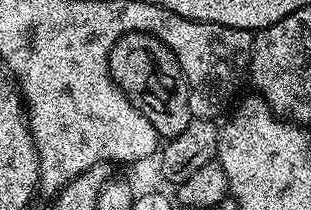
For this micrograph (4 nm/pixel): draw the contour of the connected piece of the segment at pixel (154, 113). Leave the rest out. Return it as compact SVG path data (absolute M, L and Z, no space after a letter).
M126 32L110 50L108 73L122 94L154 126L157 137L174 140L194 118L194 109L188 97L188 79L174 58L174 54L156 36L149 32Z

